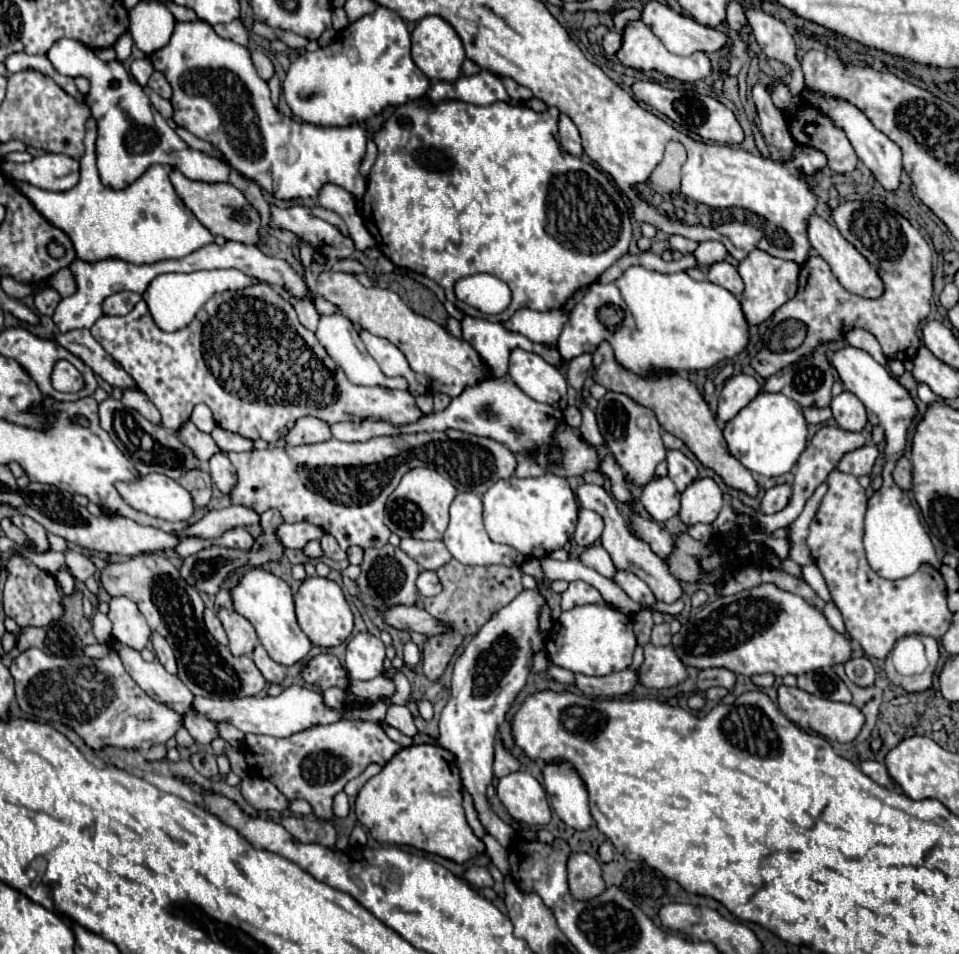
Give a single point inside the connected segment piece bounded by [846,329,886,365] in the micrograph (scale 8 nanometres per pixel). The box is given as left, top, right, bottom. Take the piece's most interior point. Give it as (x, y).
(859, 338)

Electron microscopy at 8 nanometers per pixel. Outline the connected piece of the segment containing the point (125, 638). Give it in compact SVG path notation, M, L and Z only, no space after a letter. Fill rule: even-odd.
M112 597L108 605L110 605L108 619L112 621L112 637L116 637L120 643L136 651L142 651L152 631L146 625L146 619L136 607L136 603L130 601L128 597Z

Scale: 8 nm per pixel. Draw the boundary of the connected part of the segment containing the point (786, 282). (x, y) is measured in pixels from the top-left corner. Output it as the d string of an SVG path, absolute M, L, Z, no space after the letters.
M760 249L752 251L744 261L740 261L738 273L742 275L742 279L746 283L746 289L744 289L740 303L742 303L744 315L750 325L760 325L768 317L772 317L774 311L780 309L788 299L792 299L792 295L796 295L798 271L800 271L798 263L768 255L766 251L760 251Z

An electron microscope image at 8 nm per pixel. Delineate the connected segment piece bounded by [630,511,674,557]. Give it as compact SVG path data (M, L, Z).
M634 511L632 517L630 517L630 525L632 525L632 531L634 531L644 543L648 543L650 549L652 549L656 555L668 557L668 553L672 553L672 549L674 549L674 539L672 539L672 535L670 535L666 529L662 529L656 521L646 519L646 517L642 517L640 513Z

